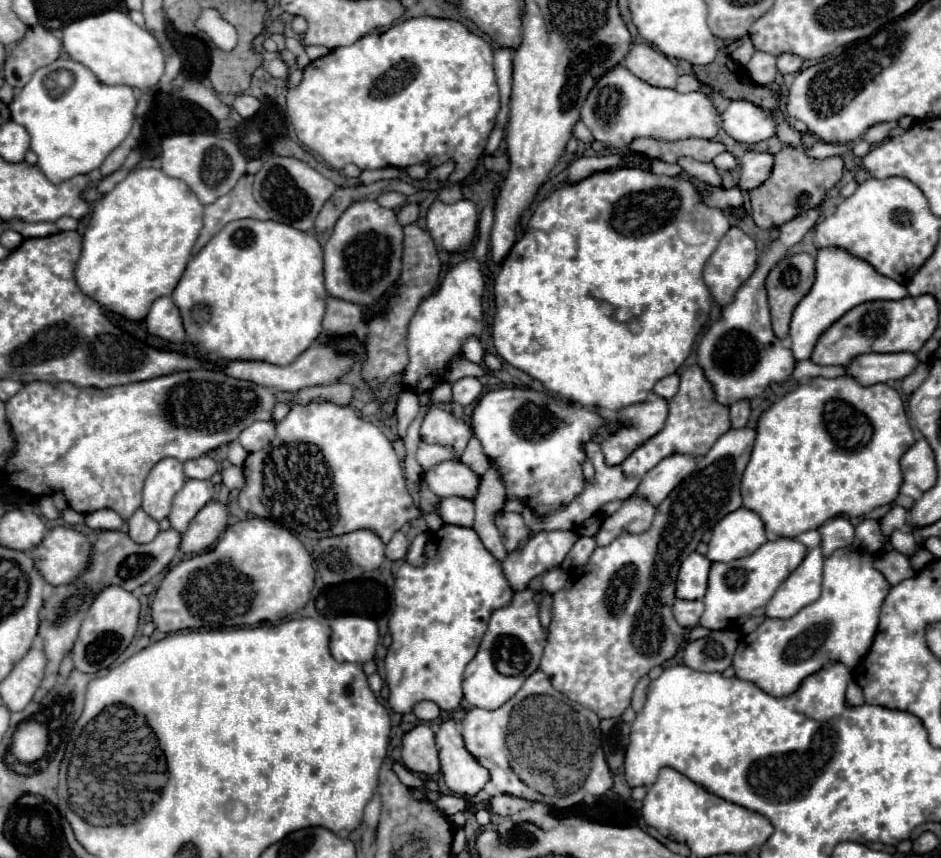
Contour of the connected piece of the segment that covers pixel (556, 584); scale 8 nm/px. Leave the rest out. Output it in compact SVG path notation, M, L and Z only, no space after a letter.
M552 568L548 574L544 574L542 578L542 586L546 592L558 592L568 580L568 574L562 570L562 568Z

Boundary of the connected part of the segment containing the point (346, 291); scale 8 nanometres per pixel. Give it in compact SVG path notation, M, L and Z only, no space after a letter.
M372 200L352 204L340 216L330 240L324 246L326 292L342 300L372 304L400 276L402 238L402 226L398 226L394 210L382 208L378 202Z

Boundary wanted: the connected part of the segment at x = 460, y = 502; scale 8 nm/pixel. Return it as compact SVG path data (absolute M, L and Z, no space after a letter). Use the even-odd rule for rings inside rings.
M462 496L442 498L438 514L444 524L456 526L472 526L474 524L474 502Z

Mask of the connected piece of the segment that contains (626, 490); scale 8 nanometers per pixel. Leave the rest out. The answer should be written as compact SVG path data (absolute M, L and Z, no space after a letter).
M694 364L688 368L680 370L680 390L678 394L668 400L670 412L666 418L664 428L650 438L646 444L642 444L638 450L634 450L622 464L618 466L608 466L604 462L604 454L600 450L598 442L588 442L586 444L586 454L590 454L594 470L596 470L596 480L592 486L586 484L586 490L582 492L582 496L578 496L574 502L570 502L568 506L564 506L562 510L558 510L552 516L546 518L538 518L534 516L534 512L530 508L524 508L524 520L530 528L530 536L534 536L540 530L574 530L574 526L580 526L584 520L588 520L590 516L596 514L596 510L606 504L606 502L614 502L614 500L626 500L634 494L634 490L638 488L640 480L644 478L646 472L650 472L662 458L670 456L670 454L690 454L690 456L704 456L714 442L732 428L730 424L730 412L728 406L720 404L714 396L714 388L712 384L706 380L702 366Z

